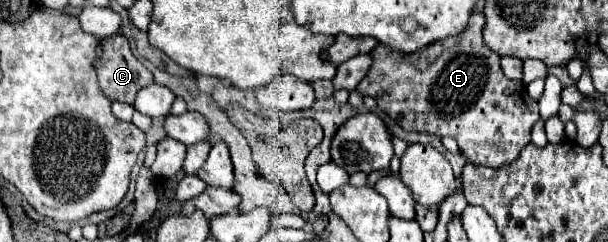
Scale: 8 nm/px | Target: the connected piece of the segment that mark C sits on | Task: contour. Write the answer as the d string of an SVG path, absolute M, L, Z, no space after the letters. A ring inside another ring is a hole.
M115 34L115 36L99 40L95 68L97 68L97 76L99 76L99 82L101 82L101 88L103 88L103 92L105 92L105 96L109 100L133 104L135 102L135 94L141 88L153 84L153 74L133 56L133 52L129 48L129 42L127 42L127 38L123 34Z

